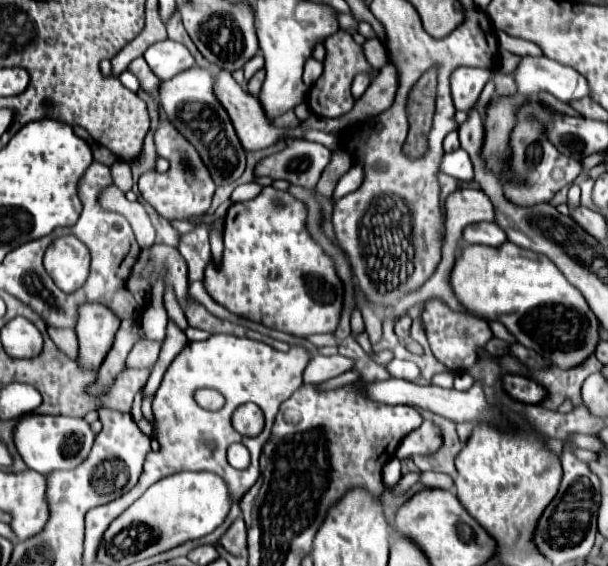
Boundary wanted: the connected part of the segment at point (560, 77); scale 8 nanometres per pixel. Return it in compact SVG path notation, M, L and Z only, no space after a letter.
M522 57L514 71L514 79L518 91L528 97L536 97L540 91L548 91L564 103L590 97L590 87L584 75L548 57Z

